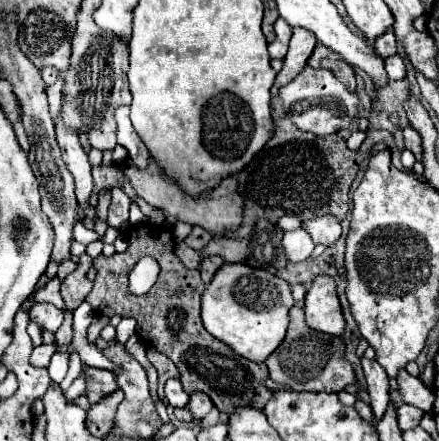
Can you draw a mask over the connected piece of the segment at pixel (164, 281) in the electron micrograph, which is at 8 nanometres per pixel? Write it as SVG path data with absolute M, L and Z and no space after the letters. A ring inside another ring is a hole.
M152 223L134 225L128 233L128 245L130 247L126 253L116 253L112 257L100 255L94 259L96 279L90 295L86 297L86 303L94 311L108 317L134 317L138 323L138 335L150 347L156 347L166 357L170 357L172 363L178 367L180 381L188 395L198 391L206 393L216 409L226 415L232 415L238 407L264 409L264 405L274 397L274 391L266 387L266 365L236 355L228 345L224 345L204 329L200 319L200 295L204 291L204 283L198 269L186 269L172 253L176 247L172 231ZM144 255L150 255L160 263L160 275L154 289L150 289L146 295L132 295L128 291L128 275L136 261ZM178 287L184 289L180 297L176 295Z

